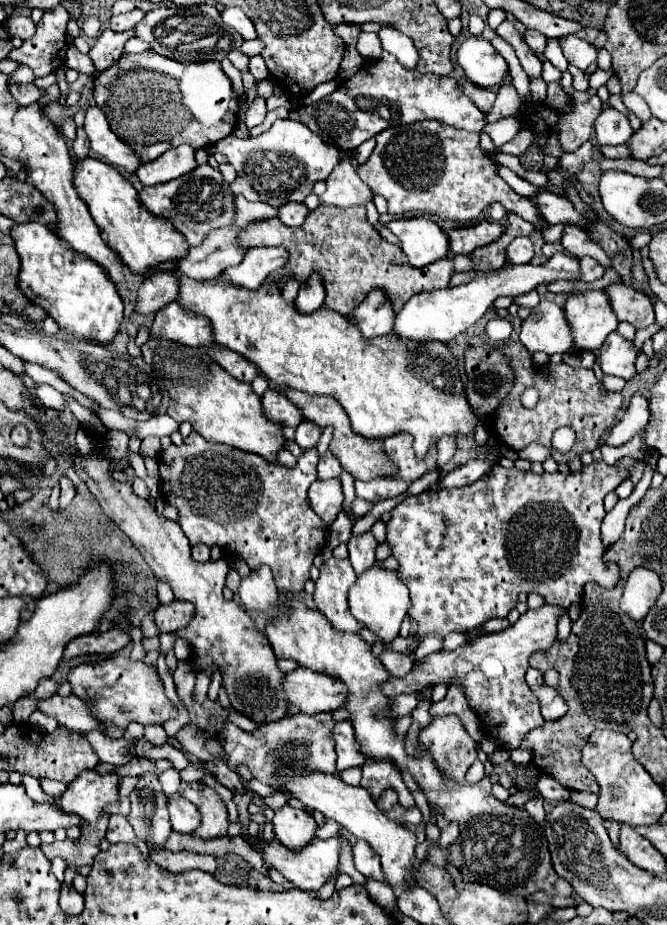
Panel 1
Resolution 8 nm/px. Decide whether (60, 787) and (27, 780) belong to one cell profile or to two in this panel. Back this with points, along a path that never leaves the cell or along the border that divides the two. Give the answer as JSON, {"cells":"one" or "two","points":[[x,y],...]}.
{"cells":"two","points":[[40,780],[40,785],[43,788],[44,792],[47,795],[58,800]]}

